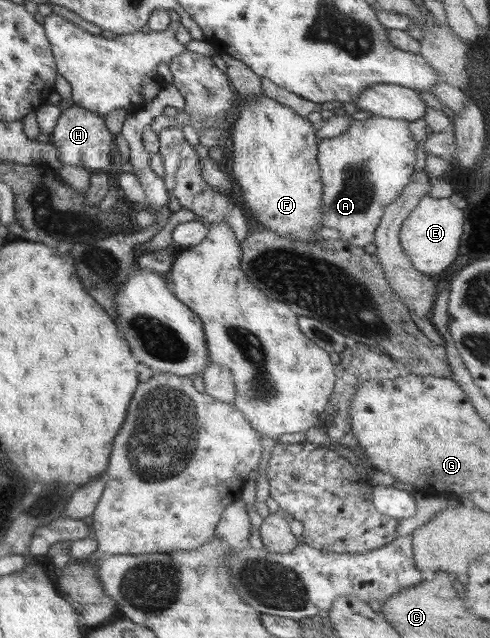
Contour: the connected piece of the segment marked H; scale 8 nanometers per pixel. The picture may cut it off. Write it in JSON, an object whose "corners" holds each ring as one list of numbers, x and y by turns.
{"corners":[[73,104,69,109,61,112,50,140,50,144,58,149,58,158,61,162,83,166,91,173,111,169,112,162,109,153,114,144,111,131,105,126,104,116]]}

